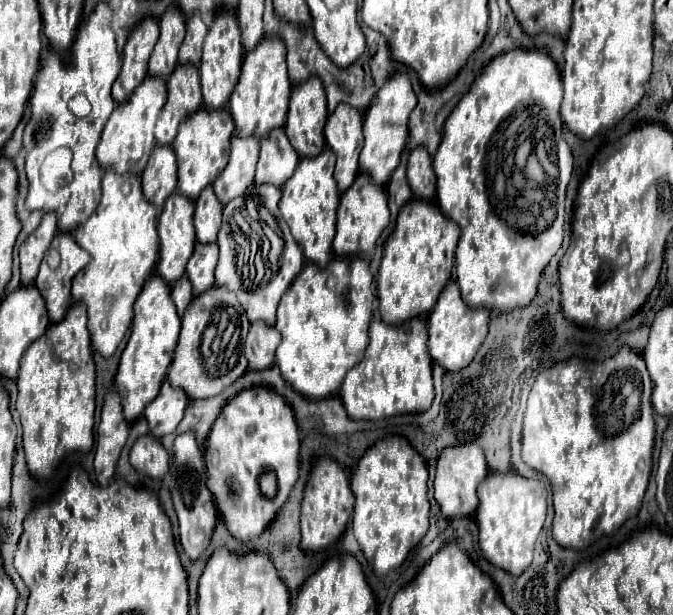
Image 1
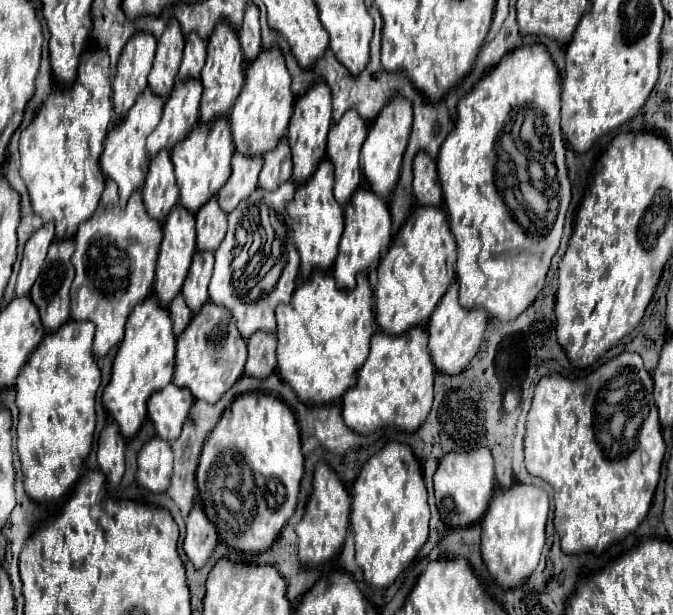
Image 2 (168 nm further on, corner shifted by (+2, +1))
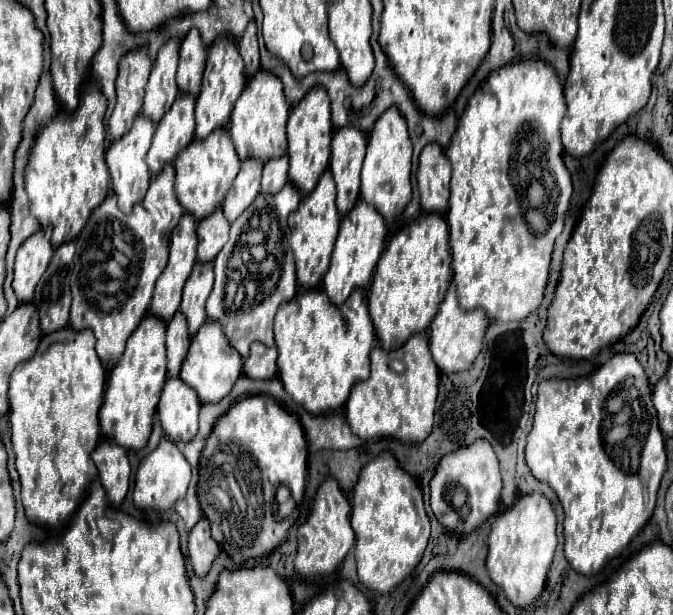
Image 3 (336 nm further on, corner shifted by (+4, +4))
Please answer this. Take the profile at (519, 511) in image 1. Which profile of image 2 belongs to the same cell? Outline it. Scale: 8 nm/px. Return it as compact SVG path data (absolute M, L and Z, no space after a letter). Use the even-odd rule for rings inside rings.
M515 483L509 489L501 489L493 495L491 505L481 521L481 557L489 575L501 589L513 589L531 577L541 561L545 545L545 523L549 513L549 497L543 489L533 485Z

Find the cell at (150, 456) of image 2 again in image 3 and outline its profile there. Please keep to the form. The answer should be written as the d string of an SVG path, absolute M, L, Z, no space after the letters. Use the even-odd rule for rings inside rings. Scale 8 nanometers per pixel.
M161 438L159 446L141 460L139 470L135 474L135 490L133 490L135 506L167 510L175 504L175 500L185 496L189 480L191 480L191 466L185 462L179 448L173 442L169 442L167 438Z

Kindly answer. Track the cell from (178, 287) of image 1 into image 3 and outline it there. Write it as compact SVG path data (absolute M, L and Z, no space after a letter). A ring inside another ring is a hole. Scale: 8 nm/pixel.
M177 312L167 322L167 376L169 378L179 374L187 348L189 348L189 328L187 328L185 316Z

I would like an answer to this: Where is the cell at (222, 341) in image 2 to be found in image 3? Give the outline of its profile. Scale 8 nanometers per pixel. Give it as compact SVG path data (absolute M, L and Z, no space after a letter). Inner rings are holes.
M207 320L197 334L191 336L191 344L187 350L187 356L181 364L179 378L187 384L193 386L201 402L219 402L229 390L233 388L233 382L243 374L243 358L237 354L237 350L231 346L227 334L223 332L221 322L217 320Z

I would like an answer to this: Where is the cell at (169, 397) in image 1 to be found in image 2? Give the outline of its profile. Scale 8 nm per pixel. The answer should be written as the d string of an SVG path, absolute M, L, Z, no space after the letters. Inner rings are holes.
M173 383L151 395L147 401L149 419L161 439L175 441L179 437L193 401L193 395L185 387L177 387Z

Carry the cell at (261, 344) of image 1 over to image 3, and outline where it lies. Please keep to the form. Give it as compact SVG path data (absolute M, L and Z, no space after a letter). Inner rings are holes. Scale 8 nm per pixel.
M253 342L243 370L255 380L273 378L277 374L277 348L265 346L263 342Z

